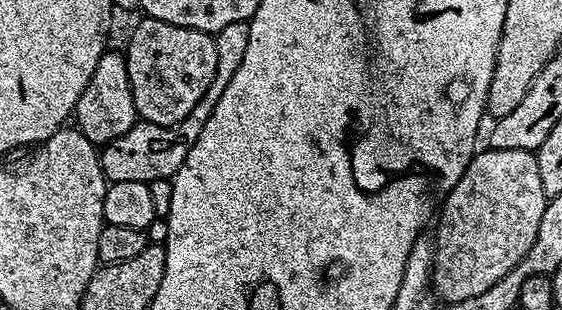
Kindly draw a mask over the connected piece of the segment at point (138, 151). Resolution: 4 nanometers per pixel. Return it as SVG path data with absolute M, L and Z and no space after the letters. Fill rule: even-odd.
M242 21L229 23L229 27L221 27L221 31L214 34L217 47L217 71L213 75L213 83L209 83L205 95L201 95L197 107L189 111L185 120L176 125L158 125L139 119L123 137L113 139L112 142L102 146L99 162L103 168L103 176L108 182L145 181L150 183L157 179L174 177L181 163L185 163L193 143L197 143L197 135L201 135L201 127L205 127L217 99L221 99L225 87L229 87L229 79L233 79L237 67L241 67L241 59L245 59L245 51L249 44L250 30L250 24Z

